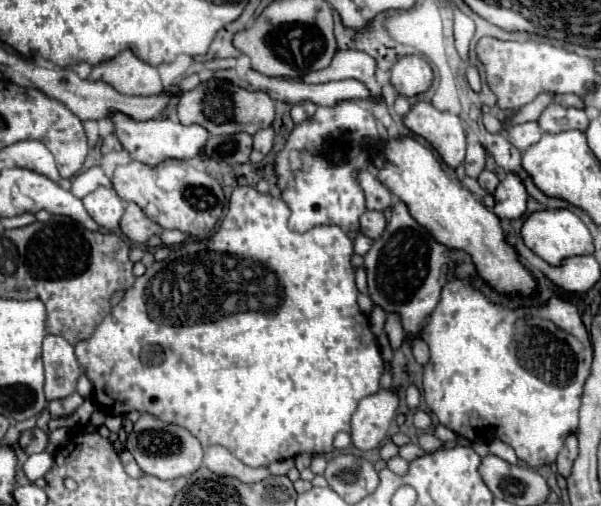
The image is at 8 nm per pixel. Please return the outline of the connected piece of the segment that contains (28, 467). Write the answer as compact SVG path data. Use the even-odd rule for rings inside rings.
M40 452L40 454L32 454L26 464L24 464L24 472L26 476L34 482L36 478L44 476L50 468L52 468L52 462L54 462L54 456L48 454L48 452Z

